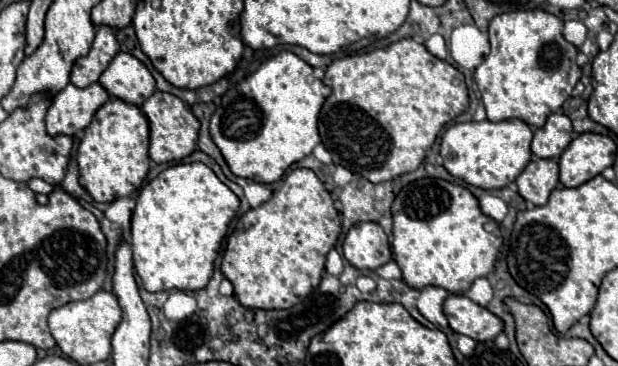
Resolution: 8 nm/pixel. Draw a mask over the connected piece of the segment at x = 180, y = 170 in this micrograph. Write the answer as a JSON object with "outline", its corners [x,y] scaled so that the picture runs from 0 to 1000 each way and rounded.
{"outline":[[[330,445],[278,451],[256,484],[249,484],[239,505],[233,505],[220,544],[214,626],[210,626],[217,735],[227,751],[233,790],[243,801],[259,801],[272,790],[294,790],[294,795],[330,790],[343,757],[353,680],[359,669],[359,653],[369,631],[375,593],[385,577],[385,560],[388,560],[385,538]]]}

